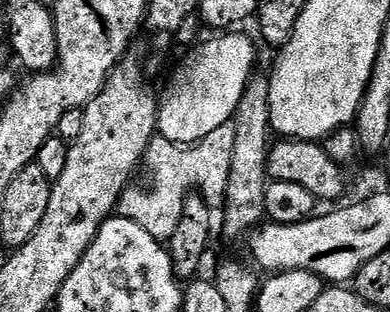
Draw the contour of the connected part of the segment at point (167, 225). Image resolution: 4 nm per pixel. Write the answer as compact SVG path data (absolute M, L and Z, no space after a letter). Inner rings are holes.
M230 125L222 126L188 146L176 144L157 133L150 141L143 162L143 166L148 167L148 179L152 184L149 187L130 185L120 194L119 218L142 225L142 229L155 239L166 241L174 237L188 195L201 195L209 207L223 208L226 183L230 181L230 157L234 157L234 129Z

